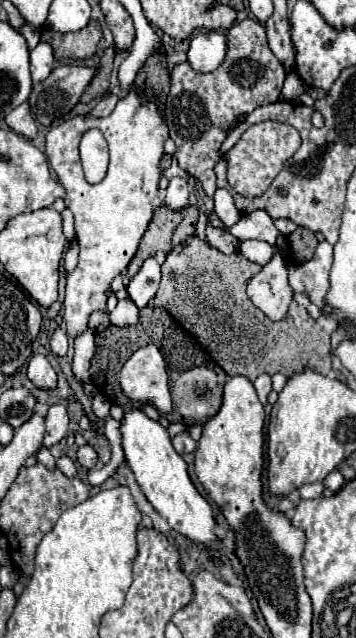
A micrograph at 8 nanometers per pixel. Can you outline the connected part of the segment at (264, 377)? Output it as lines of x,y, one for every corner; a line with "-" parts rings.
261,374
255,382
253,382
255,390
257,390
257,396
261,400
261,404
267,404
267,394
271,392
271,376
269,374

